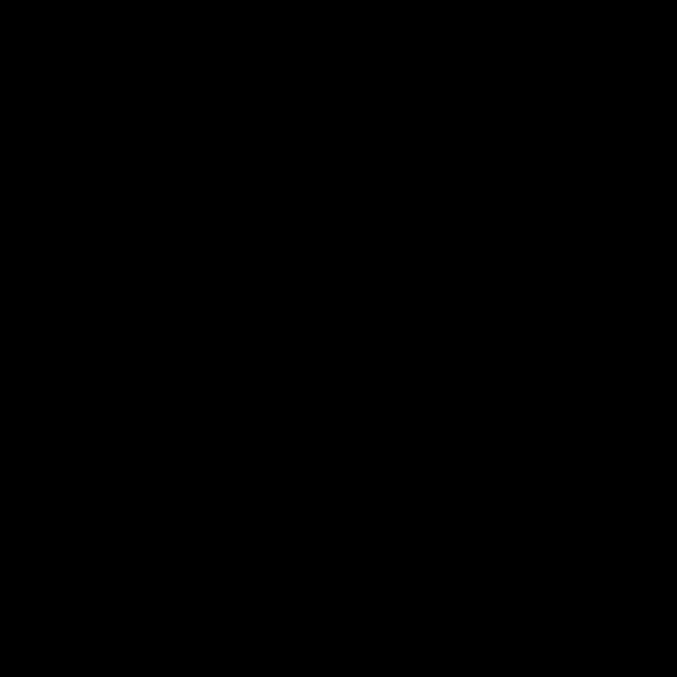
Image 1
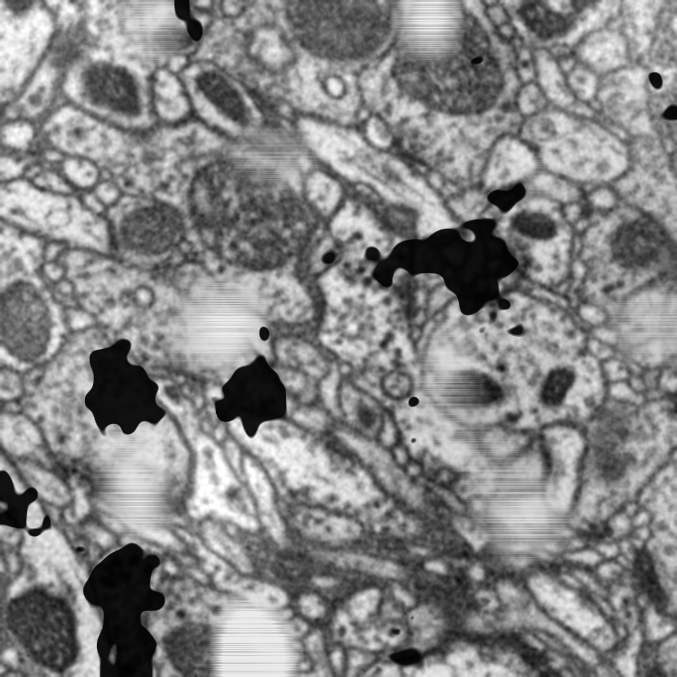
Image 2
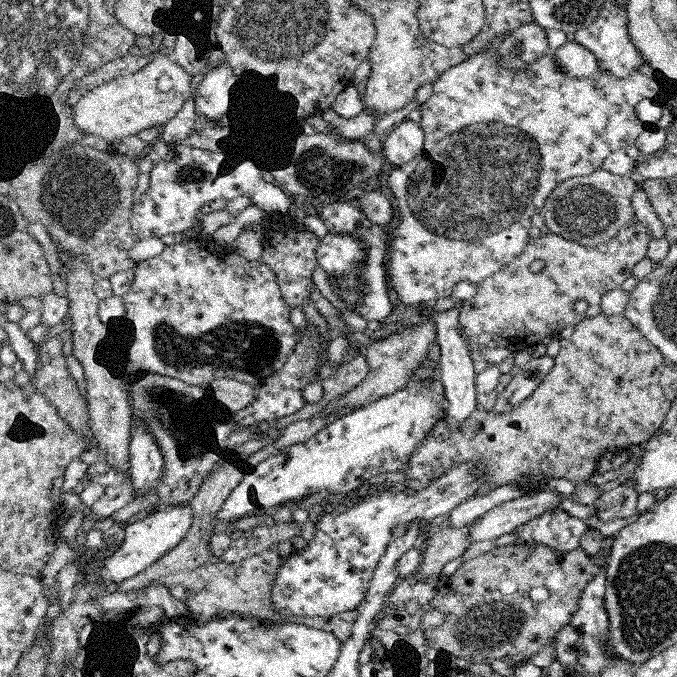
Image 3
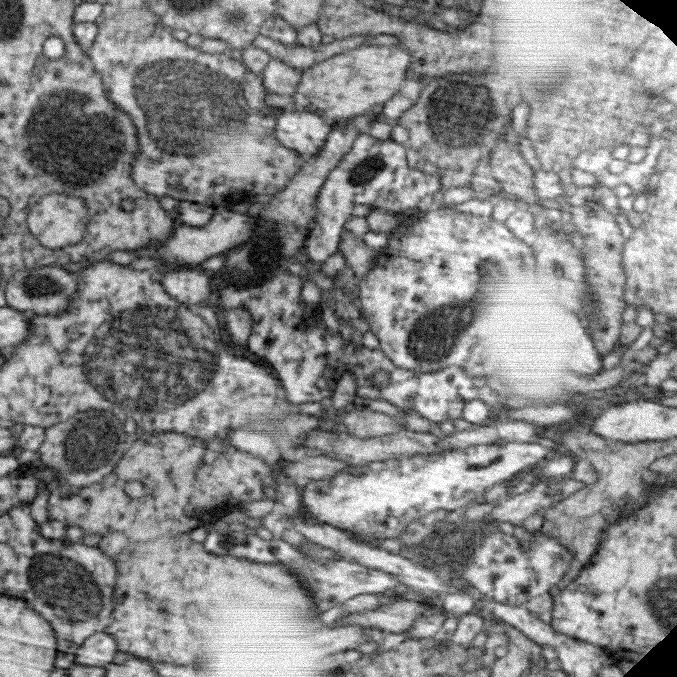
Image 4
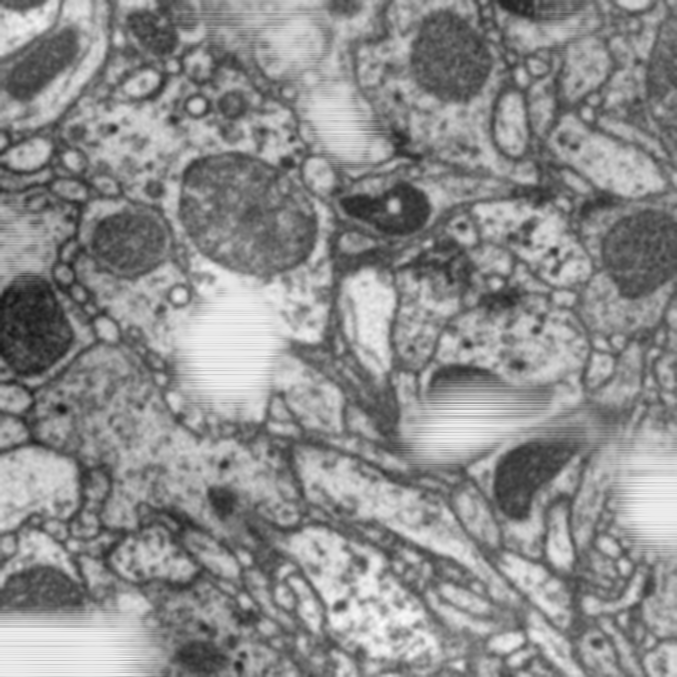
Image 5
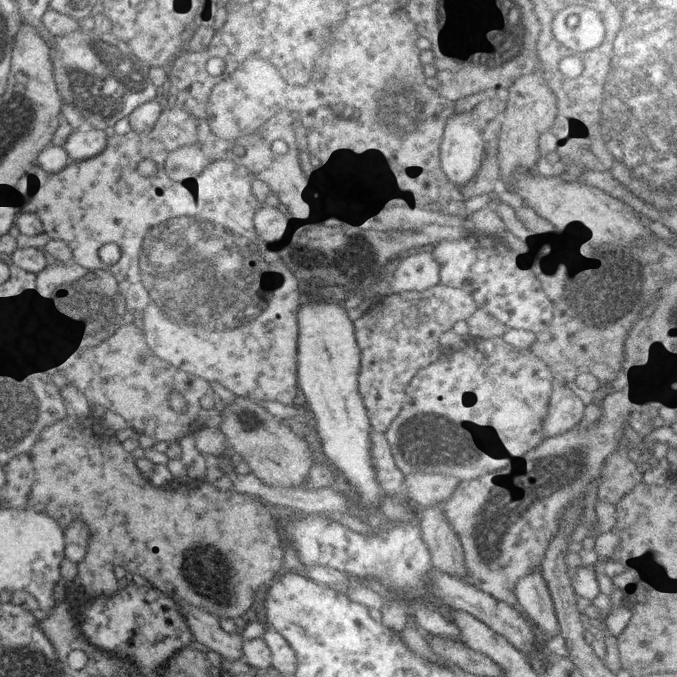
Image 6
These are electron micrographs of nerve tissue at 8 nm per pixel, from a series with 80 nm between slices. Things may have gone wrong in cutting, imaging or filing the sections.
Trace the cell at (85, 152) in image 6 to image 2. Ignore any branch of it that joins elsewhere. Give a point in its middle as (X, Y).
(168, 95)

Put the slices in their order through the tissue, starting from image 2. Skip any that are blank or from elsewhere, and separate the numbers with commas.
2, 4, 3, 5, 6

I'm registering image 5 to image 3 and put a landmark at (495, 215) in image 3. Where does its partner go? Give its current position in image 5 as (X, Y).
(224, 247)

